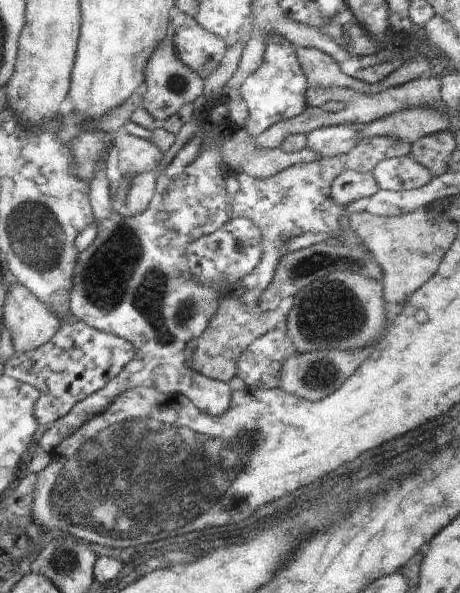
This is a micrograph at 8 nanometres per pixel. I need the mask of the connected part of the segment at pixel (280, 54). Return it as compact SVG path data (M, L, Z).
M271 34L263 64L250 76L247 76L239 88L247 104L249 120L243 130L253 137L259 136L269 126L298 116L305 110L307 103L305 93L308 90L307 80L299 65L296 48L285 38Z

